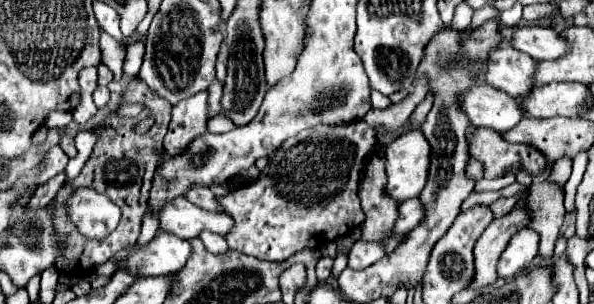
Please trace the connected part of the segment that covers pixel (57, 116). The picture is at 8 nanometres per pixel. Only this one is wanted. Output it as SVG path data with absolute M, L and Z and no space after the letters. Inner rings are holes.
M53 111L49 113L49 117L45 119L45 125L47 127L59 127L59 129L65 129L65 125L71 121L71 113L65 113L65 111Z

